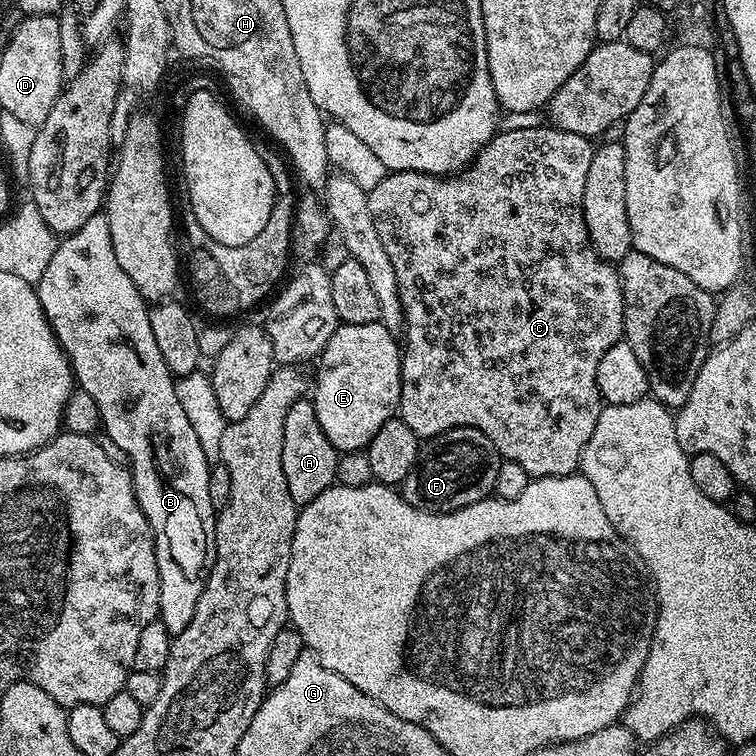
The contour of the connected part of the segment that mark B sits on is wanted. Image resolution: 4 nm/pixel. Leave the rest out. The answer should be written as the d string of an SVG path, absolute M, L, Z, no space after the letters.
M103 211L95 212L90 218L86 218L86 222L82 222L82 226L78 230L67 233L57 243L54 258L50 258L50 266L46 266L46 274L42 274L40 279L38 295L48 324L52 327L52 333L55 334L56 341L68 358L68 365L72 368L75 383L82 390L86 390L86 394L90 394L90 398L94 398L94 402L98 402L103 435L108 435L107 439L110 443L118 446L118 450L124 452L125 461L130 465L132 485L136 491L136 497L150 522L150 530L156 535L156 561L158 562L158 578L160 579L160 615L158 618L172 637L182 634L182 630L186 630L186 626L190 626L190 618L194 618L198 598L206 586L208 575L212 572L216 546L217 513L213 511L209 499L210 458L202 450L201 443L198 442L197 435L194 434L194 428L190 426L190 420L186 418L186 412L182 410L182 404L178 402L176 380L171 370L166 366L162 353L158 351L158 342L154 342L154 330L150 330L150 318L148 317L149 305L138 290L138 286L134 286L134 282L130 282L130 274L126 274L126 270L122 270L122 265L118 263L118 258L114 255L114 246L110 238L110 222Z

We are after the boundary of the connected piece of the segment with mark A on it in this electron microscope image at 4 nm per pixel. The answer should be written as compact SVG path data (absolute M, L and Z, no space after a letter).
M305 398L294 402L286 413L286 422L282 429L282 474L286 474L286 490L290 490L290 498L298 506L314 502L318 494L336 484L336 471L340 456L336 448L326 438L322 426L318 426L316 405Z

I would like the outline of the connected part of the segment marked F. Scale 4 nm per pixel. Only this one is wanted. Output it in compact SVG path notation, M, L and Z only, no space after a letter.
M451 428L421 443L420 456L402 485L403 498L423 512L457 512L493 495L494 478L501 463L491 442L477 428Z

